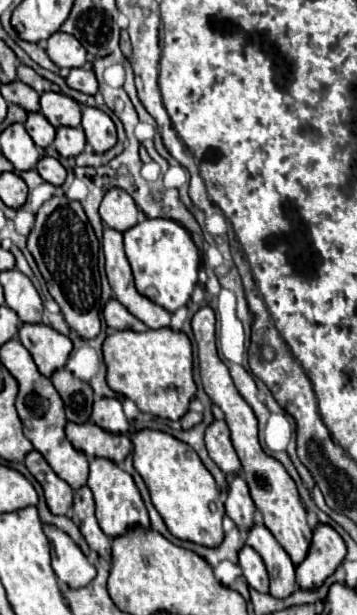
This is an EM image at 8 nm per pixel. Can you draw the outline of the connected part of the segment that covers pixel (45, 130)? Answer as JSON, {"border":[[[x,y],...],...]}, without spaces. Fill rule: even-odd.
{"border":[[[31,112],[27,116],[27,122],[25,122],[25,128],[29,132],[29,136],[33,138],[33,142],[39,146],[39,148],[45,148],[53,142],[55,138],[55,128],[51,126],[51,122],[47,122],[47,118],[41,114],[41,112]]]}

